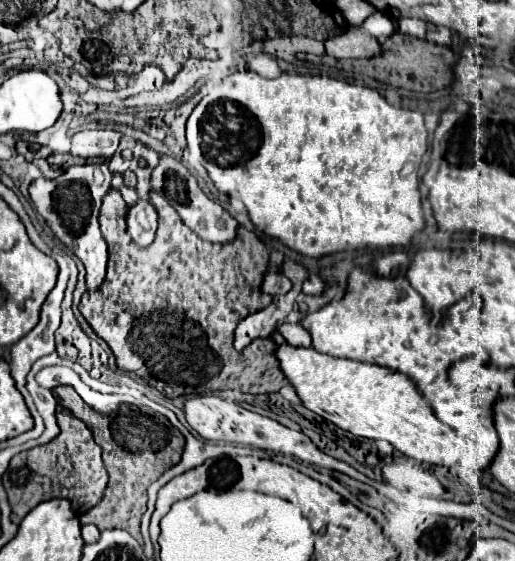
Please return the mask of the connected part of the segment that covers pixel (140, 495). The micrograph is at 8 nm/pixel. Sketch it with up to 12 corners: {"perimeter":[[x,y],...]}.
{"perimeter":[[72,386],[54,396],[92,430],[110,476],[80,516],[142,544],[146,490],[184,436],[146,406],[106,416]]}

